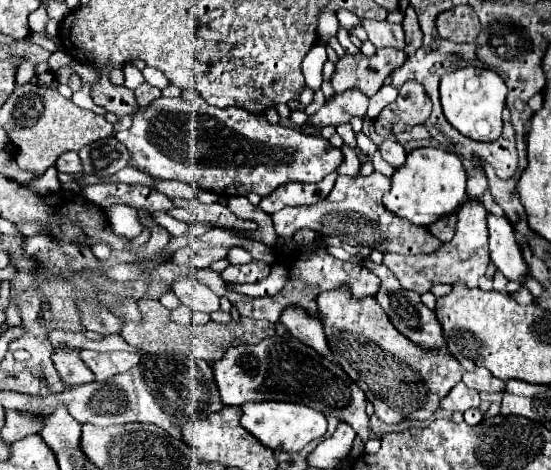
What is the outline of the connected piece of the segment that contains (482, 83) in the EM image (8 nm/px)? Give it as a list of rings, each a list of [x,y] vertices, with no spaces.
[[[466,67],[446,73],[440,81],[440,101],[448,123],[474,141],[496,141],[502,133],[502,109],[506,105],[508,87],[492,69]]]

